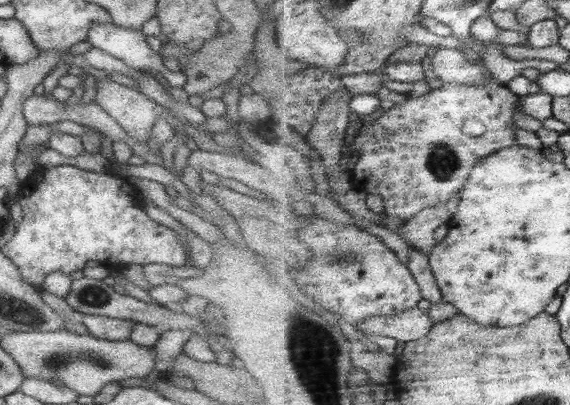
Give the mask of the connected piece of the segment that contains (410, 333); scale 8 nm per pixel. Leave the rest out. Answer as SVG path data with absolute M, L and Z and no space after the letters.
M415 307L397 316L369 316L357 324L357 329L363 334L391 336L408 343L427 337L434 326L429 311Z

